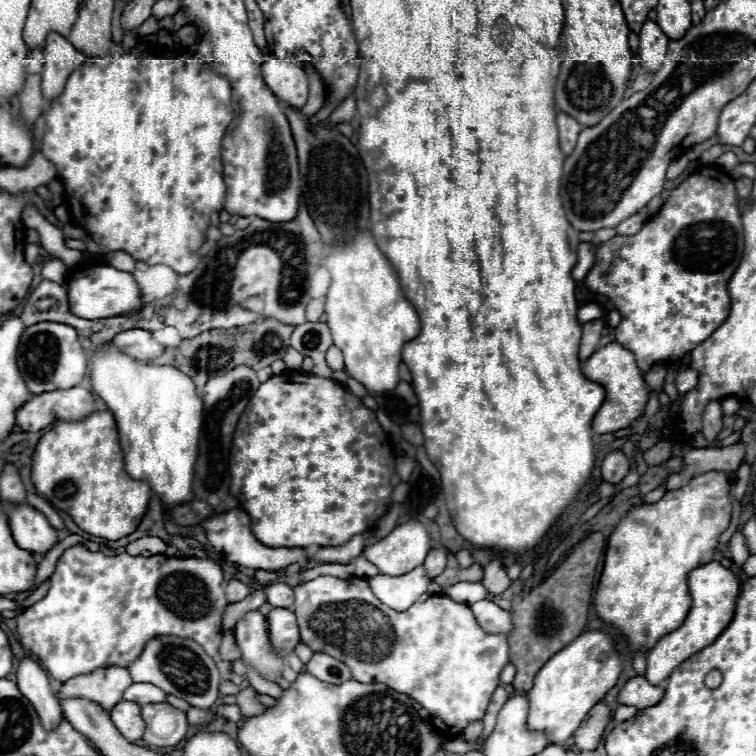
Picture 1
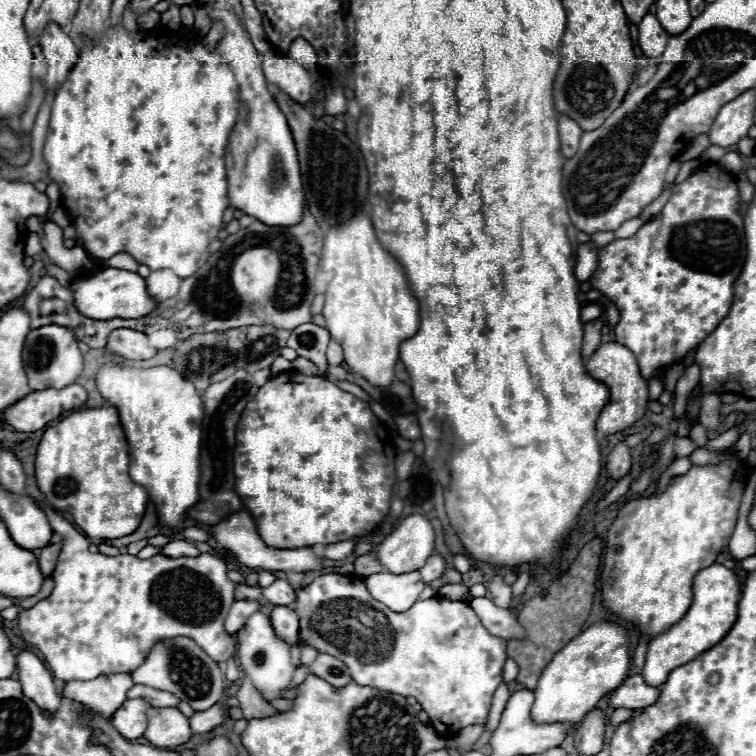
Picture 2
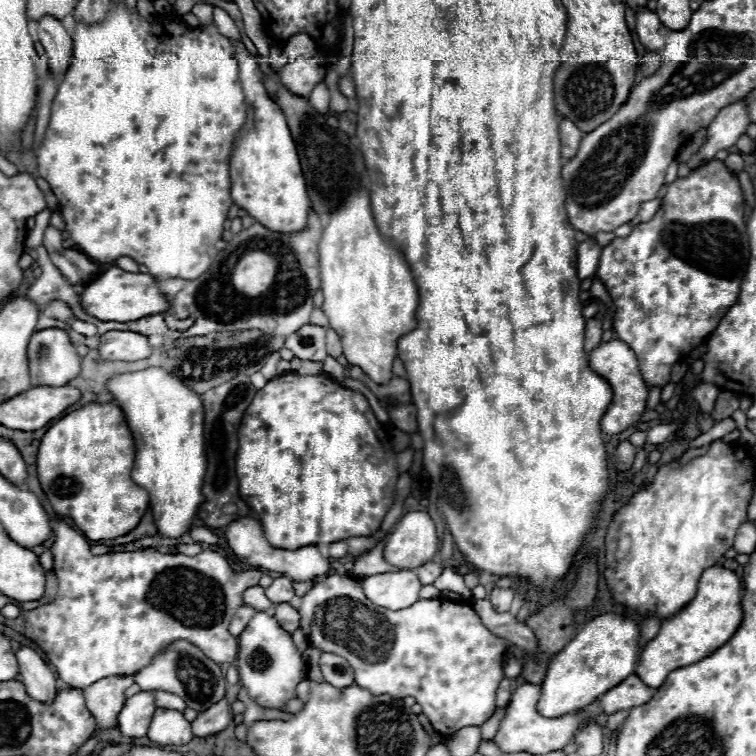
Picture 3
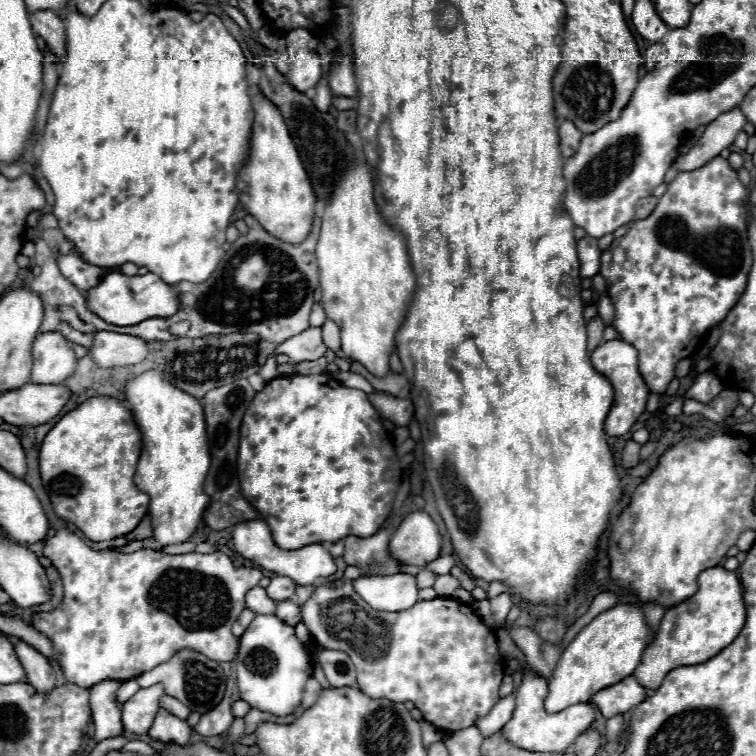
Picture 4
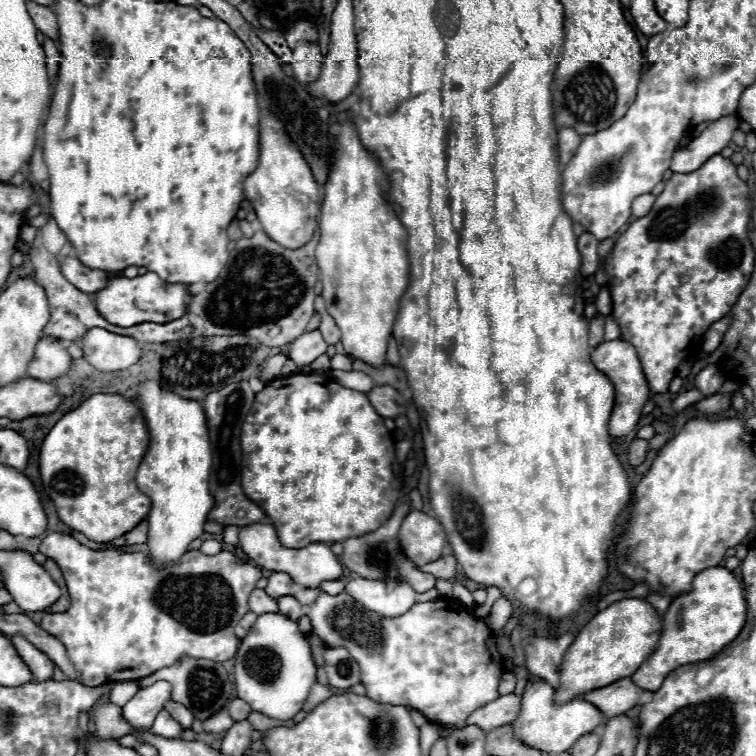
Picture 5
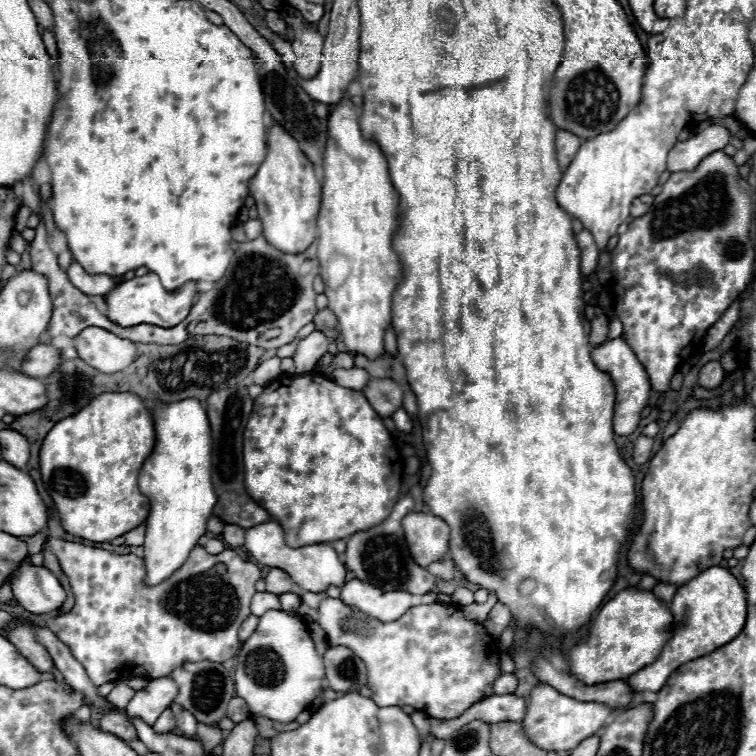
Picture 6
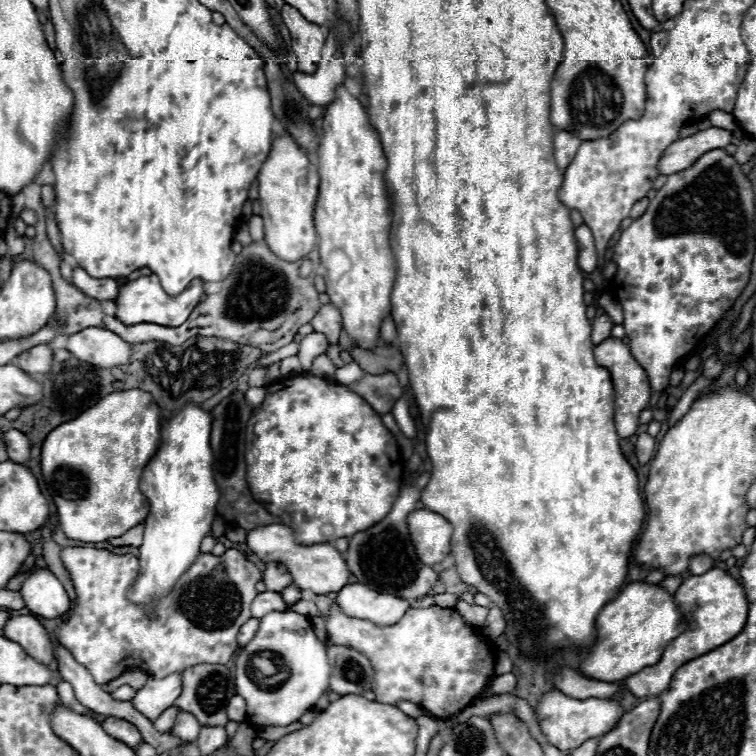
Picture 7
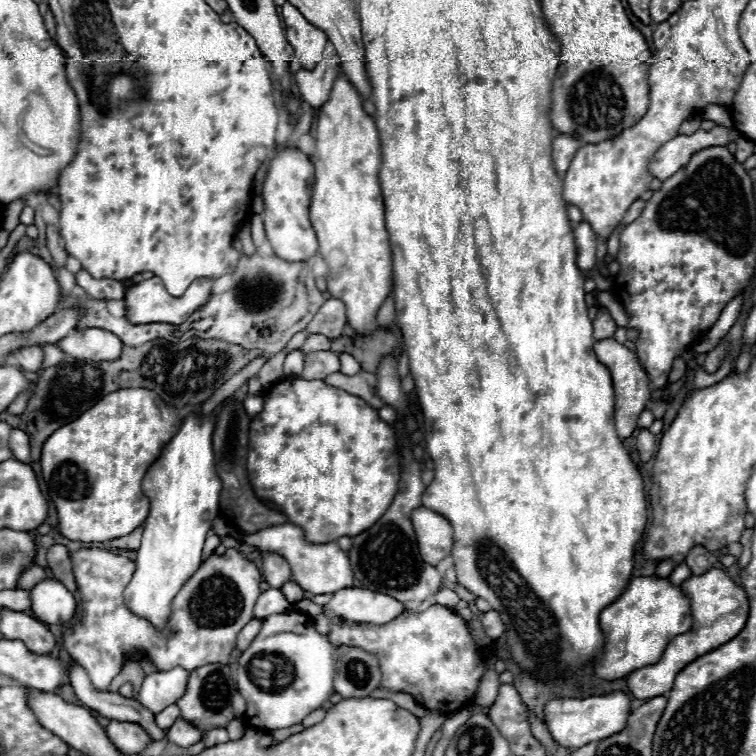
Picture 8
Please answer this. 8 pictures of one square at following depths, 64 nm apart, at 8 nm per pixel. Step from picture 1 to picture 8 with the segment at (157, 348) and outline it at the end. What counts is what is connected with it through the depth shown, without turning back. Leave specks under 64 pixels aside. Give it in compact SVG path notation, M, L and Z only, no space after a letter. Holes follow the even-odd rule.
M86 328L86 330L76 330L74 334L62 338L58 346L80 360L120 360L124 352L122 340L102 328Z

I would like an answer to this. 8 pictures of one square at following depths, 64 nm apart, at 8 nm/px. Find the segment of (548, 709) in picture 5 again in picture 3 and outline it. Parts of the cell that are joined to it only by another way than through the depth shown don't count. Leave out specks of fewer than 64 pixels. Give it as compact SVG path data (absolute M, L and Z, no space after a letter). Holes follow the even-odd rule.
M524 684L516 688L516 692L510 698L510 704L506 708L506 716L494 736L496 746L502 752L528 752L528 754L548 754L554 750L562 750L568 740L584 726L588 720L586 712L576 712L576 714L566 714L560 718L544 718L536 710L536 702L540 698L540 686L534 684Z

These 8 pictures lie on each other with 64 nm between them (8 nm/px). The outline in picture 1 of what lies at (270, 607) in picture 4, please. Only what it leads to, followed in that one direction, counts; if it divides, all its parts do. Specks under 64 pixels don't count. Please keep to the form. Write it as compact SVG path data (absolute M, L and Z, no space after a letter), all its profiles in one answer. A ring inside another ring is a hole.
M230 580L228 586L226 586L226 598L228 598L230 604L244 600L250 592L252 592L252 588L246 586L246 584L242 584L242 582L238 582L238 580Z

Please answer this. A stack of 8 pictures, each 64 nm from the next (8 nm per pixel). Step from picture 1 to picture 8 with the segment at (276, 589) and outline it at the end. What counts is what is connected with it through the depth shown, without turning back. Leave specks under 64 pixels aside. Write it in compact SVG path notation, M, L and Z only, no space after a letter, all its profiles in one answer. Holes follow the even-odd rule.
M264 554L262 558L264 558L264 568L262 568L264 580L270 584L270 588L282 588L292 578L288 562L276 554Z

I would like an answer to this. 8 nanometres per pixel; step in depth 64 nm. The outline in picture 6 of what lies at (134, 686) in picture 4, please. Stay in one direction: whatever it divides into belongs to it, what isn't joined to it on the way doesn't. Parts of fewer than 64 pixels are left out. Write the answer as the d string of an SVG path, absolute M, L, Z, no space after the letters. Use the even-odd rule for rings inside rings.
M116 684L114 690L112 690L106 698L108 698L108 702L114 704L116 708L125 708L135 695L135 692L136 691L127 684Z

